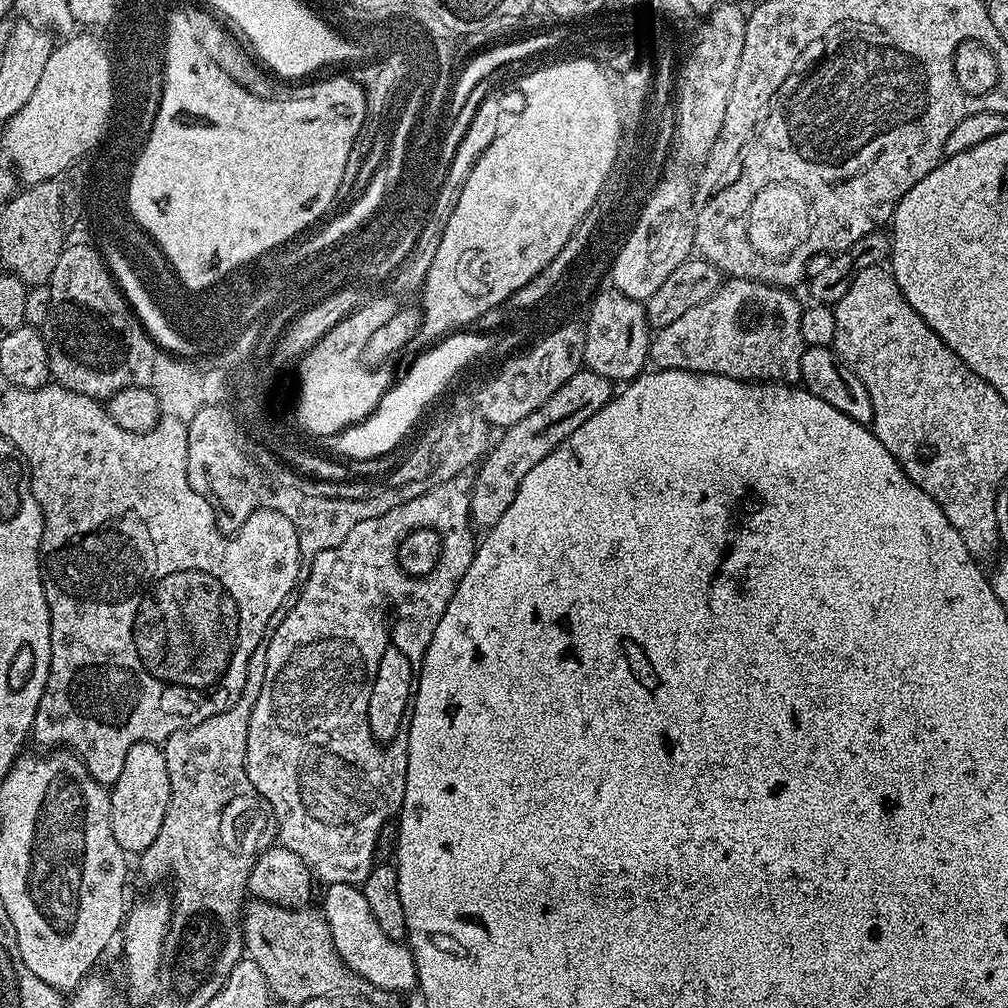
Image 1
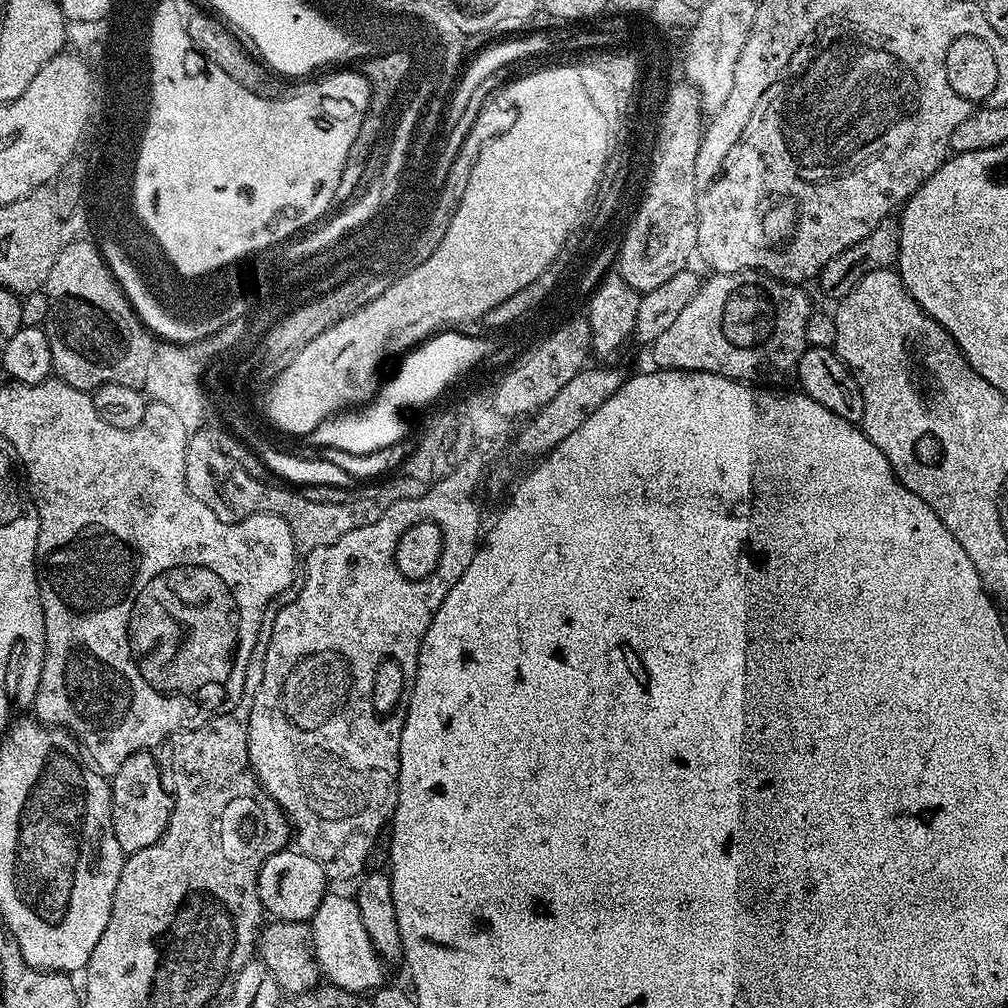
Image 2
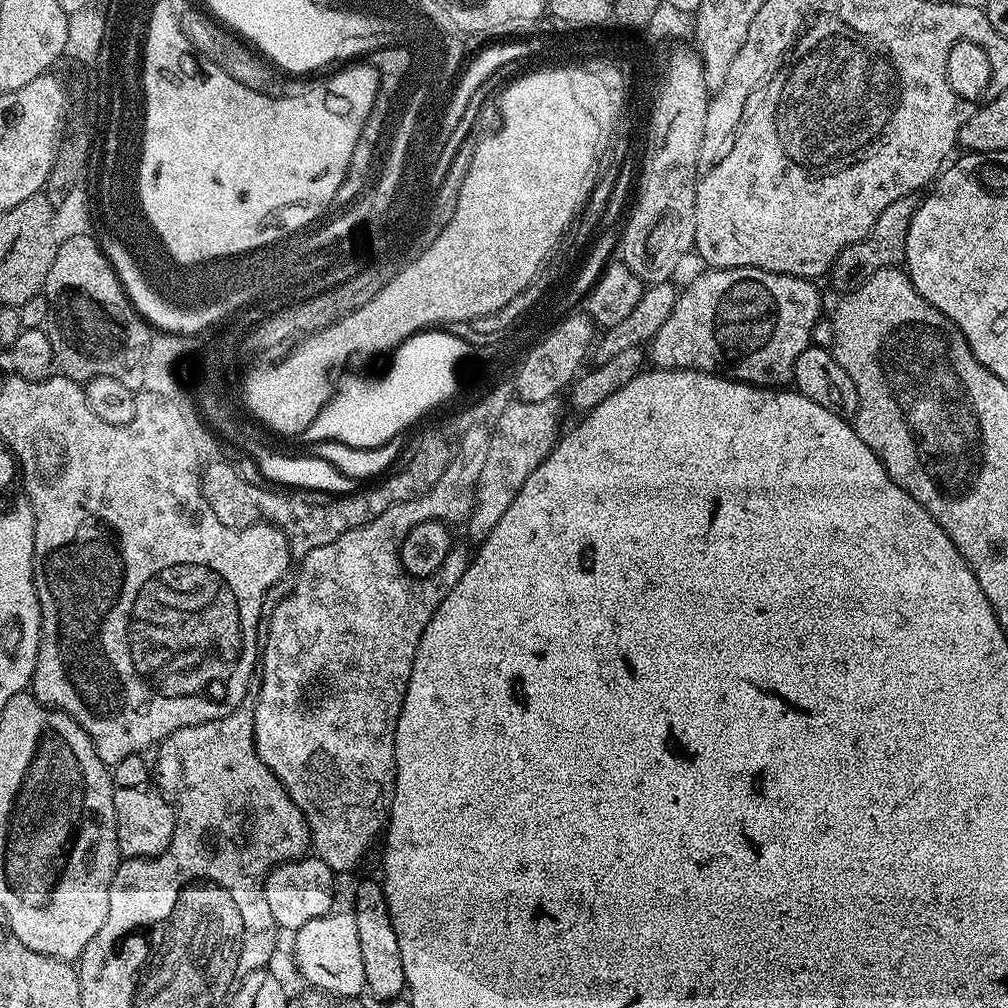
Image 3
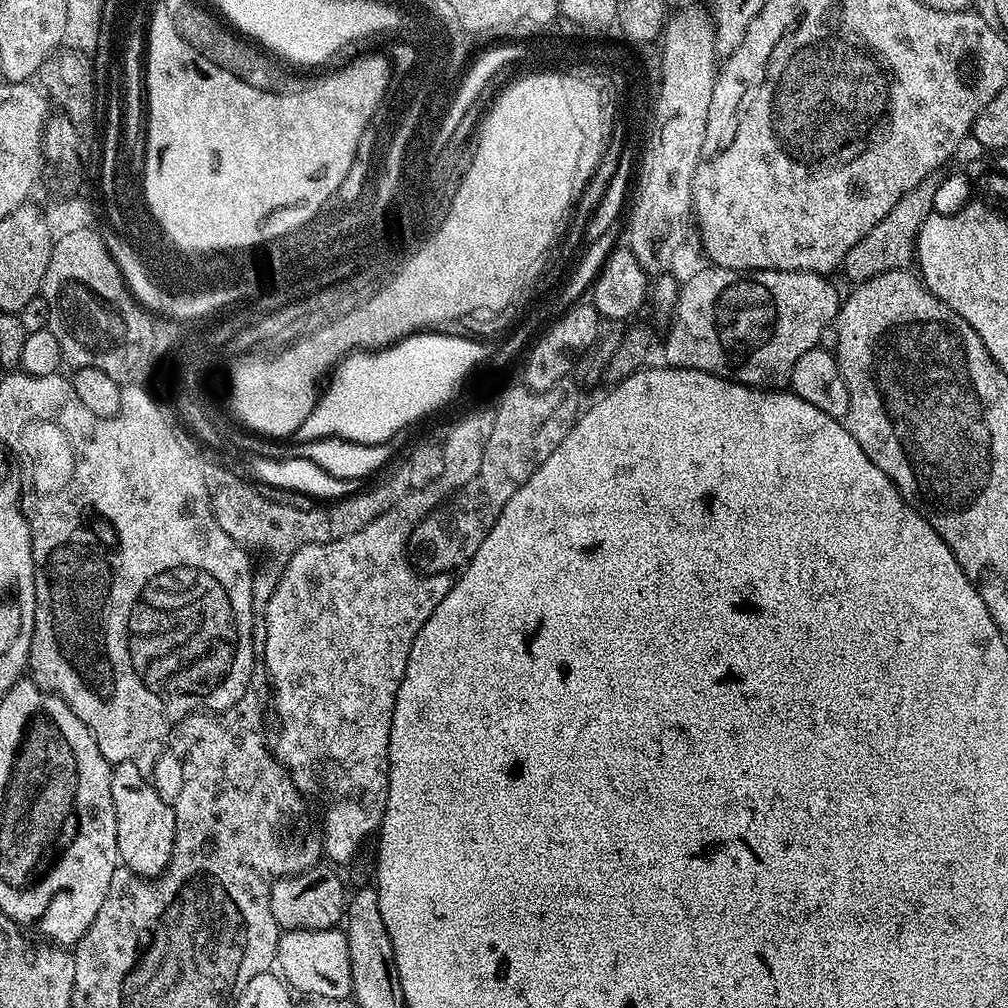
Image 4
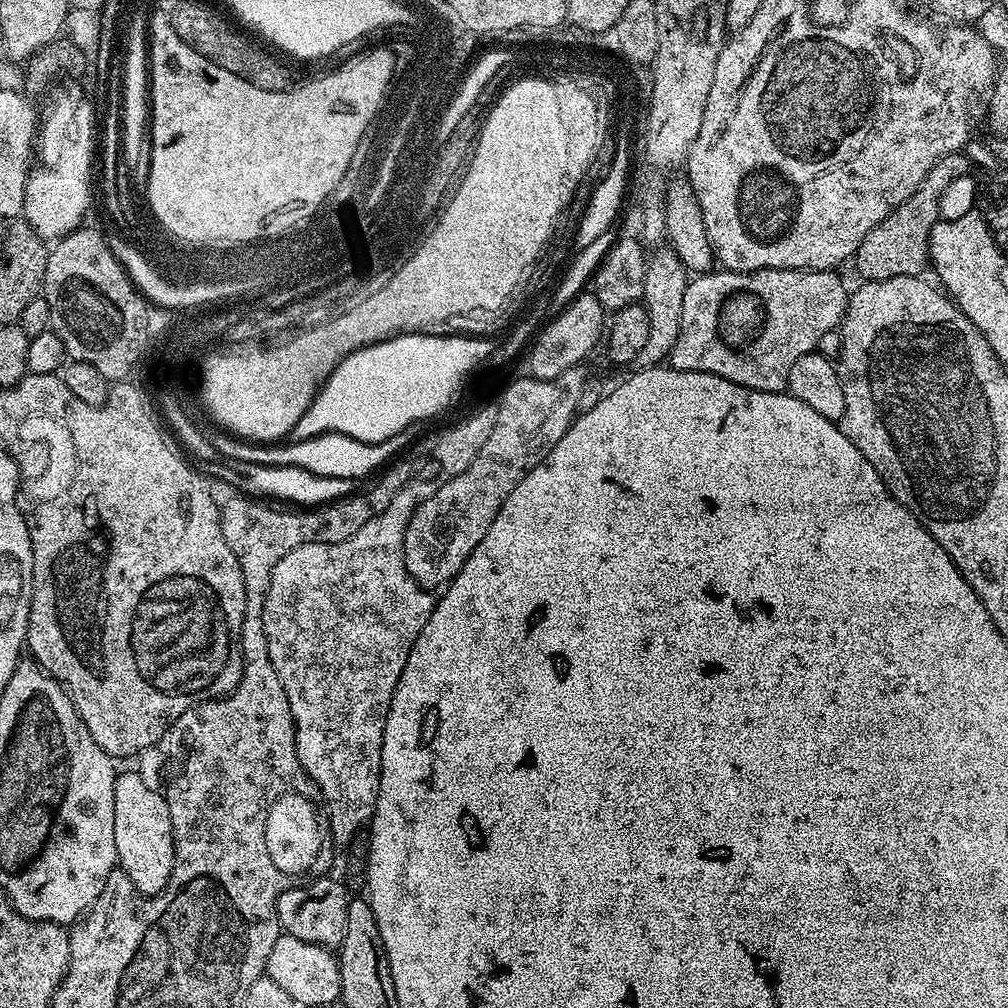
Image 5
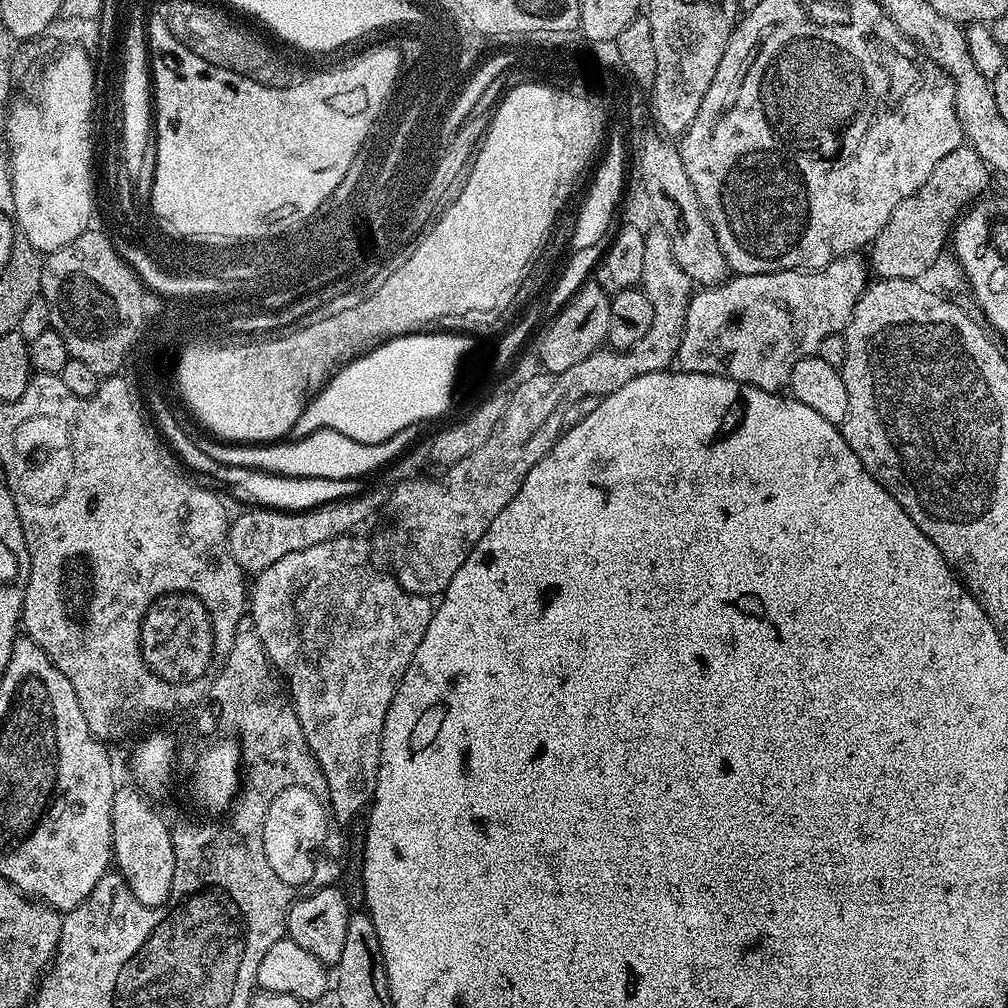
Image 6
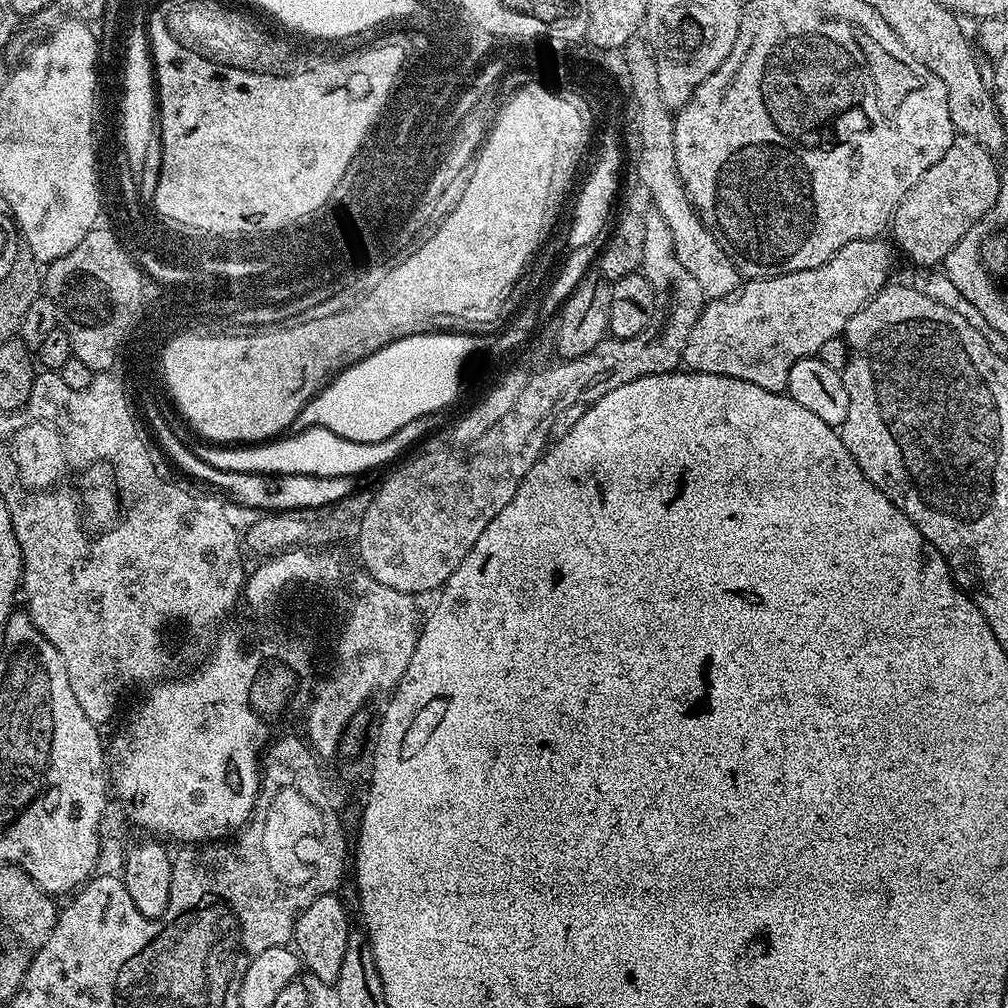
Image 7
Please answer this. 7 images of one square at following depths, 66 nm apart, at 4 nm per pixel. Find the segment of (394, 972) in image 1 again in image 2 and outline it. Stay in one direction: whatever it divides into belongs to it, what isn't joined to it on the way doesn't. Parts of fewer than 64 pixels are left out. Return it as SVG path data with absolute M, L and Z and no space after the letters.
M325 894L310 921L315 964L320 968L321 977L331 987L345 988L353 994L371 993L385 983L385 961L381 960L380 954L374 950L370 934L366 934L366 926L362 926L362 914L358 914L355 899L351 895L332 895Z

